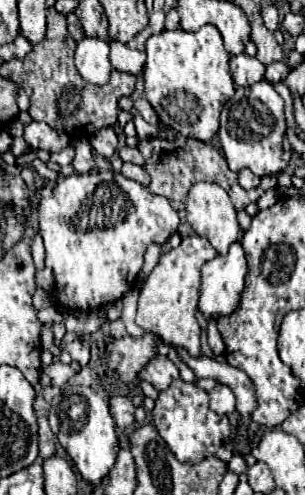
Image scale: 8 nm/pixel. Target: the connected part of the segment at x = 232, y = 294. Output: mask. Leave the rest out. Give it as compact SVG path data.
M239 242L231 244L227 256L215 256L211 262L203 266L197 308L205 316L205 320L219 320L219 316L229 316L231 312L235 312L245 286L245 276L247 276L247 260Z

